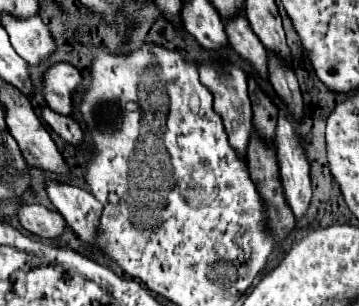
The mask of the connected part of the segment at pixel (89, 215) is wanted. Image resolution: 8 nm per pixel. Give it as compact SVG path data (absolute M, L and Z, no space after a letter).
M44 178L44 186L46 186L46 194L48 194L50 202L64 216L66 224L86 244L92 244L96 228L98 228L102 204L90 192L86 192L78 186L66 184L66 182Z

